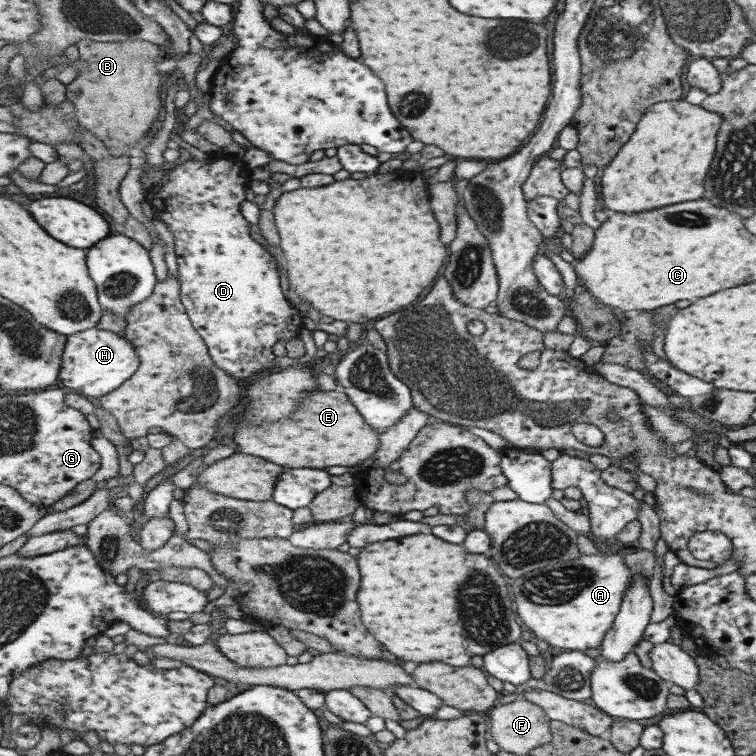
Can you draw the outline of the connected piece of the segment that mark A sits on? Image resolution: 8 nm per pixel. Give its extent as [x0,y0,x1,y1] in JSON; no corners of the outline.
[510,553,631,651]

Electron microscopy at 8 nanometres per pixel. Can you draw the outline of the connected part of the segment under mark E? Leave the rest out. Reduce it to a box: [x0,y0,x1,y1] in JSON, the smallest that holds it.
[232,389,381,467]

